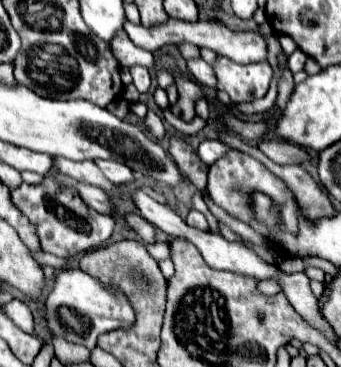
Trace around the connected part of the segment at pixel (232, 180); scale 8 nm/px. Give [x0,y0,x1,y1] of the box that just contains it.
[208,150,298,238]

